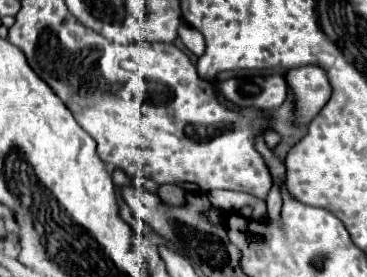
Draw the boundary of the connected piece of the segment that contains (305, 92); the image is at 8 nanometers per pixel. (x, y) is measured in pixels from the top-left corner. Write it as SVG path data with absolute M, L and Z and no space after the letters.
M306 65L290 69L284 75L294 93L294 119L298 127L306 127L330 99L330 83L322 67Z

